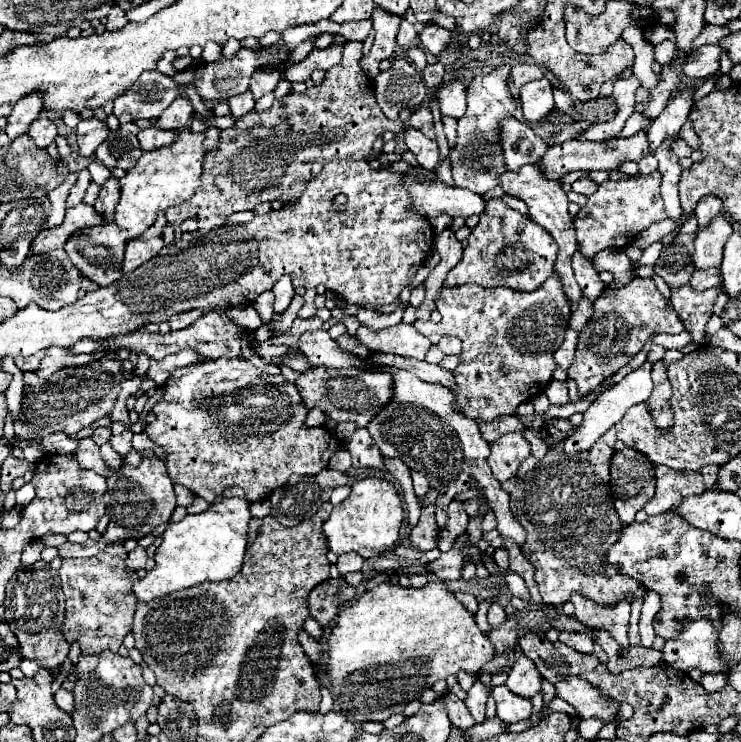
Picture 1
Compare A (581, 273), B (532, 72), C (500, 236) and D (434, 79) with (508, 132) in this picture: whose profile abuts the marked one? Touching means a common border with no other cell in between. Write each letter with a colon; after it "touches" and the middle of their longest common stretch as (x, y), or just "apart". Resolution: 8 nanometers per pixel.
A: apart
B: apart
C: apart
D: apart

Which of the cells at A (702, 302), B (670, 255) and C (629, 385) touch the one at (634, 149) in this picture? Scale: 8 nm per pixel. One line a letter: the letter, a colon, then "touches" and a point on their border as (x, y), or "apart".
A: apart
B: apart
C: apart

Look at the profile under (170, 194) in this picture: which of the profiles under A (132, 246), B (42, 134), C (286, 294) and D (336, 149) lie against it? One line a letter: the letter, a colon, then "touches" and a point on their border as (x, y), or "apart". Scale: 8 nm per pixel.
A: touches (148, 226)
B: apart
C: apart
D: touches (195, 189)

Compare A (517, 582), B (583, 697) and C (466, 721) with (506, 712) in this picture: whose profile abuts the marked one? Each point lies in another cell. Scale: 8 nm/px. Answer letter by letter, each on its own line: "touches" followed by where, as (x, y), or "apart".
A: apart
B: apart
C: apart

